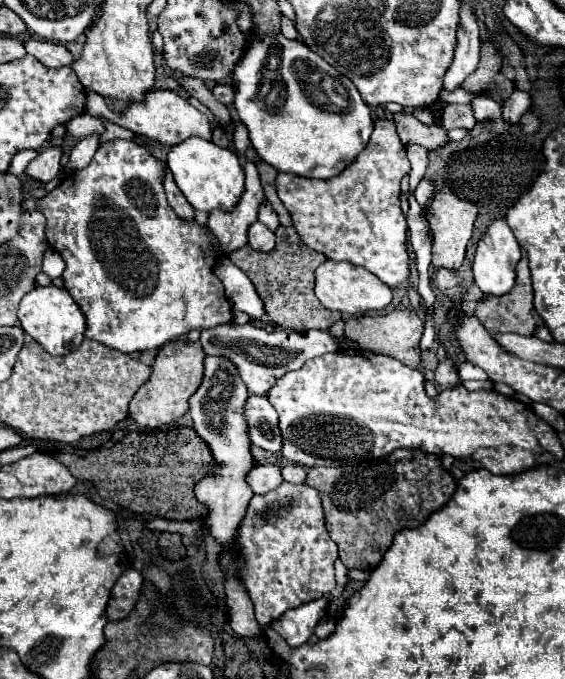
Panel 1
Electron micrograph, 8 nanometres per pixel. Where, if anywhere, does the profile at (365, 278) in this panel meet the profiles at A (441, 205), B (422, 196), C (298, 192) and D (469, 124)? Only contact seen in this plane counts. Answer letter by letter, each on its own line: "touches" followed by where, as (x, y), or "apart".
A: apart
B: apart
C: touches (365, 269)
D: apart

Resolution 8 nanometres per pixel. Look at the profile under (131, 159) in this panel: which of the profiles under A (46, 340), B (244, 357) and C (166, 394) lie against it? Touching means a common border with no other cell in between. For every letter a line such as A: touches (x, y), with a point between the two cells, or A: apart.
A: touches (79, 309)
B: touches (216, 325)
C: touches (169, 341)

